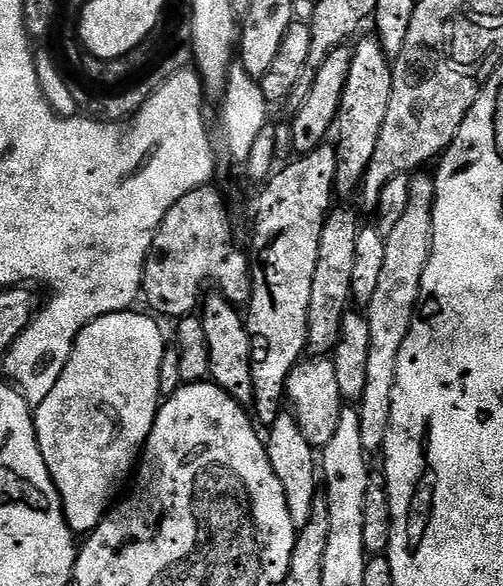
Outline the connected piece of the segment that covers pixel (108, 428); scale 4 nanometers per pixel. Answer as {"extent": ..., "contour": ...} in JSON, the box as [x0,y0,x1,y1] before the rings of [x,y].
{"extent":[34,311,168,534],"contour":[[[138,311],[113,312],[104,318],[96,318],[91,324],[84,326],[84,330],[80,330],[80,334],[72,346],[72,354],[68,358],[60,378],[56,378],[56,386],[52,386],[52,391],[49,392],[48,398],[44,398],[44,402],[36,405],[36,411],[34,412],[34,429],[38,435],[40,454],[44,454],[44,462],[48,466],[48,474],[52,478],[52,482],[62,499],[62,509],[66,515],[66,521],[71,532],[75,534],[89,534],[94,531],[94,527],[99,522],[106,519],[106,513],[110,511],[115,503],[114,495],[121,490],[122,483],[126,479],[126,483],[131,479],[132,473],[139,463],[142,450],[146,447],[146,439],[152,430],[154,419],[160,407],[160,362],[164,362],[168,341],[162,337],[162,328],[157,324],[159,321],[145,311],[142,311],[143,313]]]}

